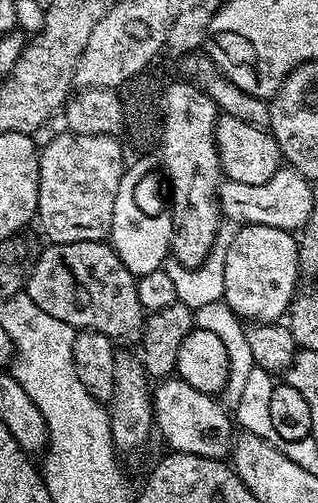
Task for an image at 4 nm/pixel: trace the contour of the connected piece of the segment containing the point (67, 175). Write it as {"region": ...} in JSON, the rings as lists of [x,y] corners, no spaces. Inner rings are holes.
{"region":[[[63,132],[40,150],[40,191],[38,192],[38,222],[44,225],[49,243],[54,242],[103,242],[112,233],[114,196],[126,169],[124,150],[120,138],[110,134],[73,134]]]}

